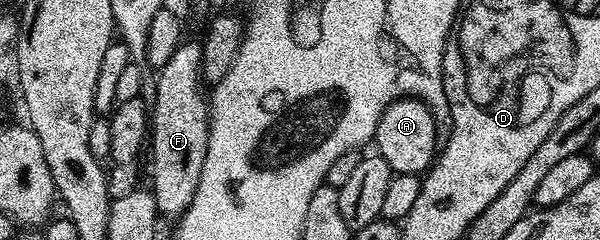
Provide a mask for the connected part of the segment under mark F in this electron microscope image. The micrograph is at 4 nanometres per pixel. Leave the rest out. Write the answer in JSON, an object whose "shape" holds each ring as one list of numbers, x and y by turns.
{"shape":[[182,41,175,56,155,74,157,87,151,107,151,133,147,139,151,148,153,145,151,189,158,211,162,215,170,214,173,220,180,219,191,204,203,172,203,160,207,160,210,99,201,77,201,45,200,41]]}

